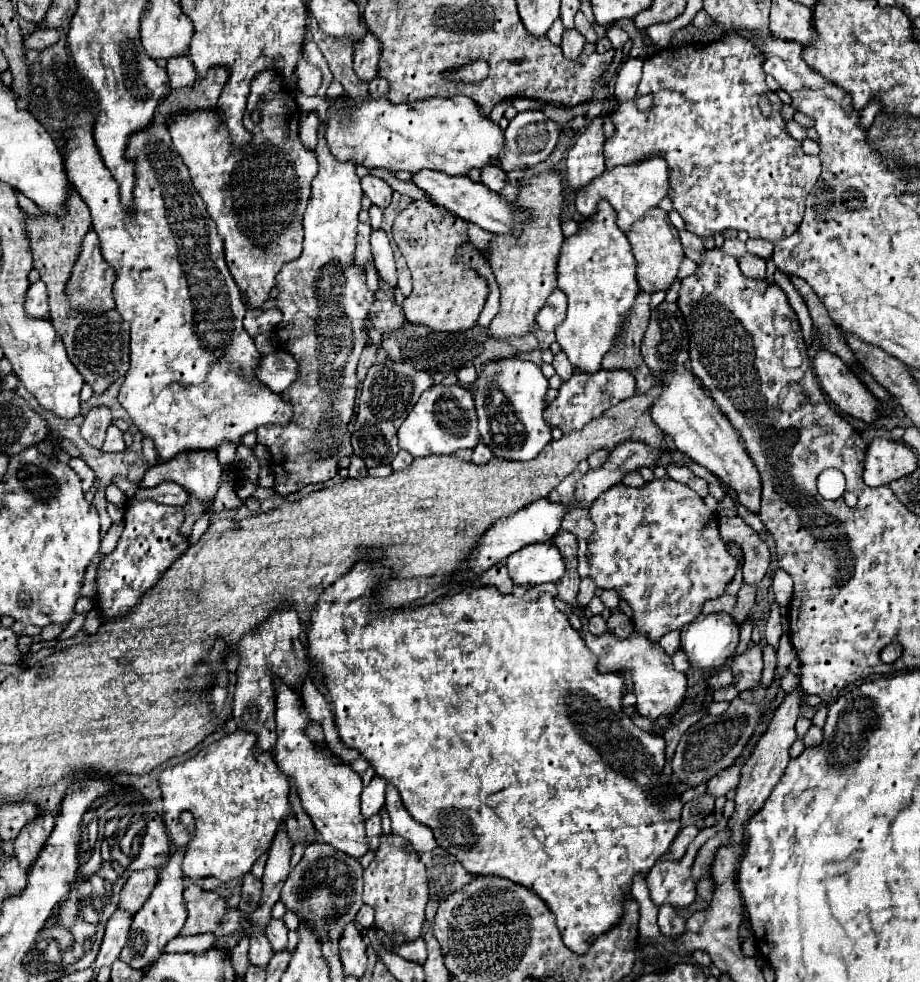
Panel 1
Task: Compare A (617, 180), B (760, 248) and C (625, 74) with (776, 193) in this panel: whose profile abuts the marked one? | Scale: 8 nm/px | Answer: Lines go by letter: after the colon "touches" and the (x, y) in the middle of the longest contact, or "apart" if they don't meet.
A: touches (645, 160)
B: touches (763, 239)
C: touches (641, 73)

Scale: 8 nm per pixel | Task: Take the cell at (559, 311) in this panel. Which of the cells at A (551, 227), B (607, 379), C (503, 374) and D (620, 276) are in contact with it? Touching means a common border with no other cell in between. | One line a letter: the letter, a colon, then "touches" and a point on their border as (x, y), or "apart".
A: touches (543, 305)
B: apart
C: apart
D: touches (566, 307)

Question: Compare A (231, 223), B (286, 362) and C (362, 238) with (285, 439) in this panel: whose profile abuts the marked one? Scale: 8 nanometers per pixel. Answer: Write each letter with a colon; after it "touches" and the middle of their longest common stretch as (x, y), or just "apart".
A: touches (302, 218)
B: touches (297, 363)
C: touches (354, 250)

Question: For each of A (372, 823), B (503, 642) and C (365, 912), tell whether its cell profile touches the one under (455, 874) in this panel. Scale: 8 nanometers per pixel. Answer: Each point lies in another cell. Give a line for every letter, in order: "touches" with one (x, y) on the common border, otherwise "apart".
A: apart
B: touches (458, 860)
C: apart

